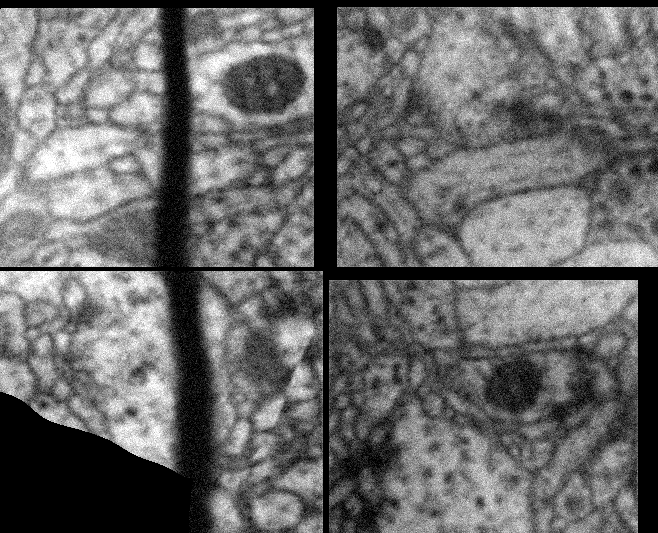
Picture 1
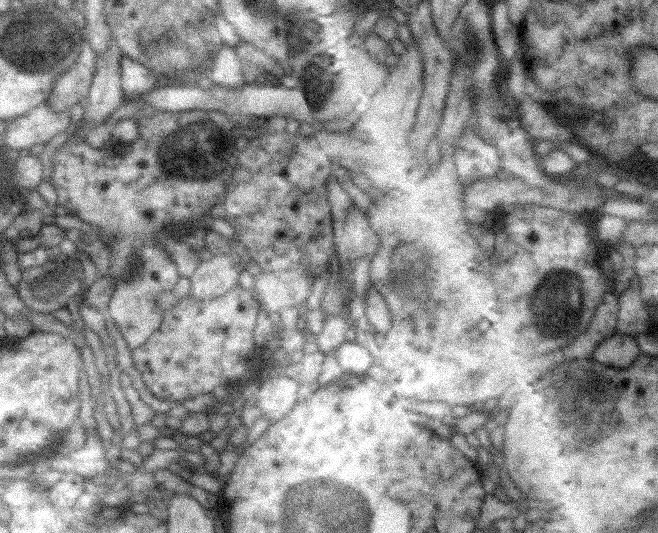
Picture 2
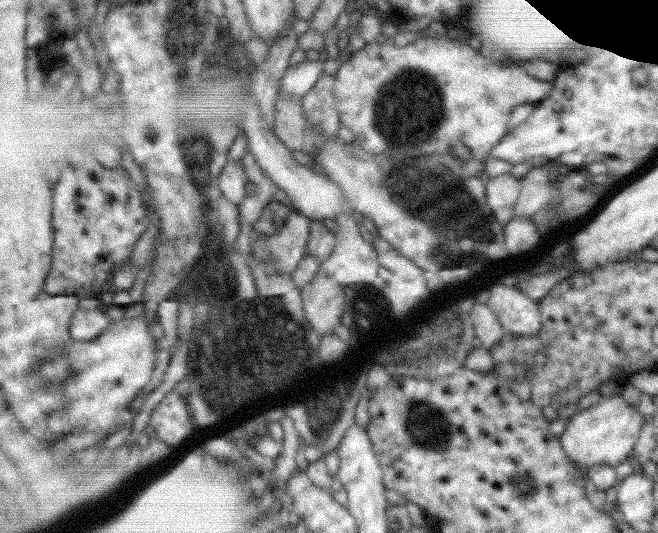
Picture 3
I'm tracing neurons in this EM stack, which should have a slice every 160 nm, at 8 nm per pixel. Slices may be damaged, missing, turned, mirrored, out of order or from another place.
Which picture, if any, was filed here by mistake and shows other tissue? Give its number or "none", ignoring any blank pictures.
1

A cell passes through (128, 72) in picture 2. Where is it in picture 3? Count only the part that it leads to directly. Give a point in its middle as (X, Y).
(504, 194)

